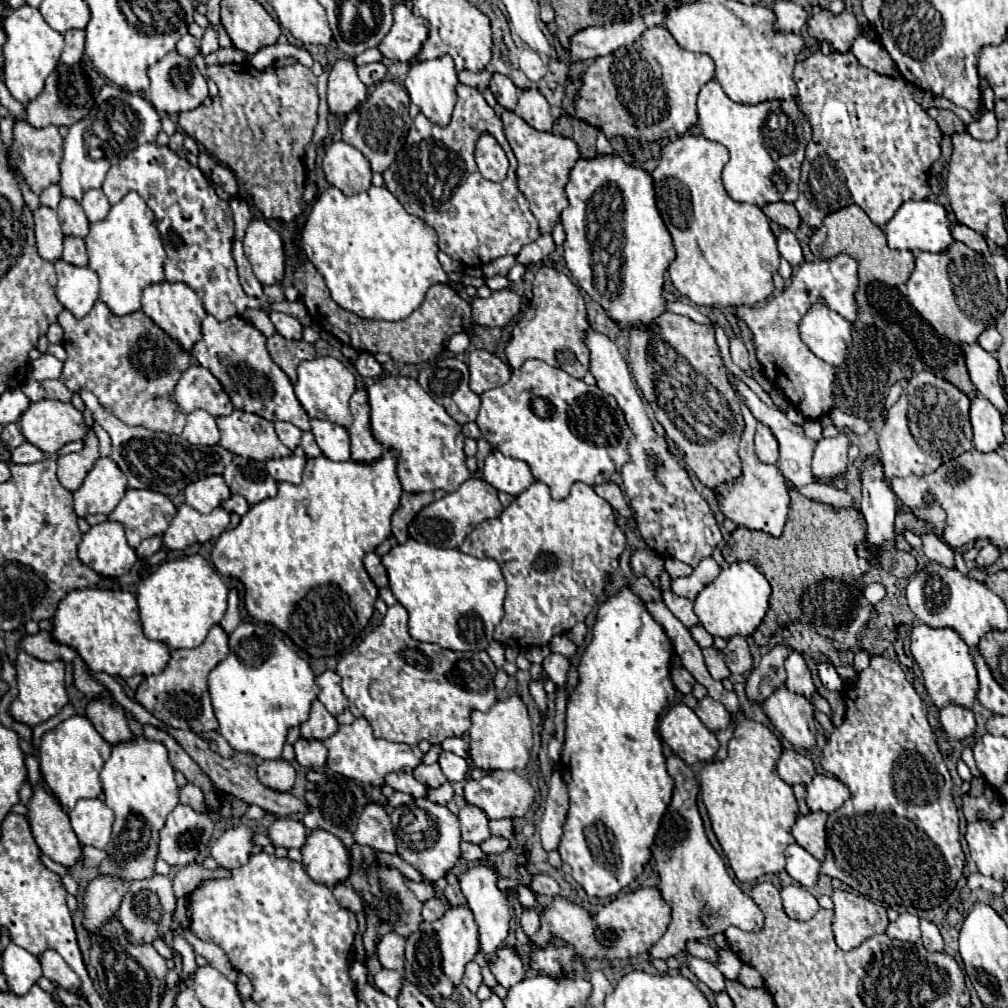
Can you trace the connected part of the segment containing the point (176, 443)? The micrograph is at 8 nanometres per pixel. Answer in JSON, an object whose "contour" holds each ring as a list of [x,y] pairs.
{"contour":[[[87,389],[81,391],[81,397],[85,401],[85,407],[93,413],[93,419],[109,433],[111,445],[113,445],[111,457],[127,475],[131,489],[151,489],[167,497],[173,497],[177,491],[183,491],[189,483],[197,479],[203,479],[213,473],[223,473],[227,463],[231,463],[233,459],[233,453],[223,449],[221,445],[213,445],[213,447],[191,445],[181,435],[177,437],[177,435],[167,435],[159,431],[149,431],[145,427],[129,427],[117,417],[113,417],[111,413],[107,413],[99,405],[97,397]]]}

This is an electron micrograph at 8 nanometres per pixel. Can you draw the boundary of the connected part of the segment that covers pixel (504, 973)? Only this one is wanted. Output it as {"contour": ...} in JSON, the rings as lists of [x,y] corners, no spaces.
{"contour":[[[509,947],[499,949],[497,959],[493,963],[489,963],[489,969],[495,975],[495,979],[499,981],[499,985],[503,985],[505,989],[511,989],[515,983],[519,983],[521,979],[527,977],[527,969],[525,969],[523,961]]]}

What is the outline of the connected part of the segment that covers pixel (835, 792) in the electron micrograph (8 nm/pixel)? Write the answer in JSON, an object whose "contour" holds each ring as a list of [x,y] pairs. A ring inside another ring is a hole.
{"contour":[[[815,775],[807,785],[807,805],[811,811],[833,813],[849,799],[849,789],[835,777]]]}

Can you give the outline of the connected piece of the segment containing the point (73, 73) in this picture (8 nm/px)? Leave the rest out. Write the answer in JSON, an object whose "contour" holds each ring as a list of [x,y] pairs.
{"contour":[[[59,63],[55,67],[55,71],[47,77],[43,93],[27,103],[25,121],[31,123],[33,127],[45,127],[45,125],[55,125],[55,127],[67,125],[67,127],[71,127],[79,119],[83,119],[91,111],[91,107],[93,107],[93,97],[91,97],[87,77],[83,73],[81,65],[67,67],[67,65]]]}

